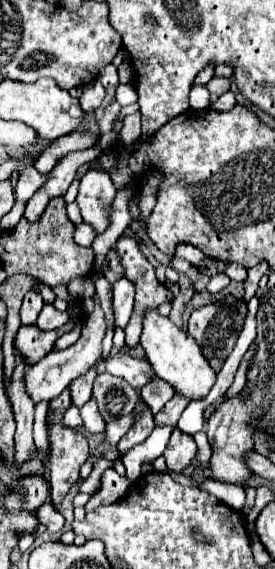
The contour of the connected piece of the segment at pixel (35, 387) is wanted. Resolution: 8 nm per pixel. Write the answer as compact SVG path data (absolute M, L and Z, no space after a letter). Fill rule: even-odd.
M96 299L96 309L84 319L84 325L82 325L82 335L80 339L64 349L64 351L50 351L44 359L40 359L36 365L28 367L26 371L26 389L30 393L30 397L34 399L34 403L38 403L40 399L46 399L46 401L52 401L56 399L68 385L70 381L74 381L76 377L84 375L94 363L96 359L102 355L102 339L104 339L104 331L106 331L106 323L104 323L104 313L100 309L100 303Z

